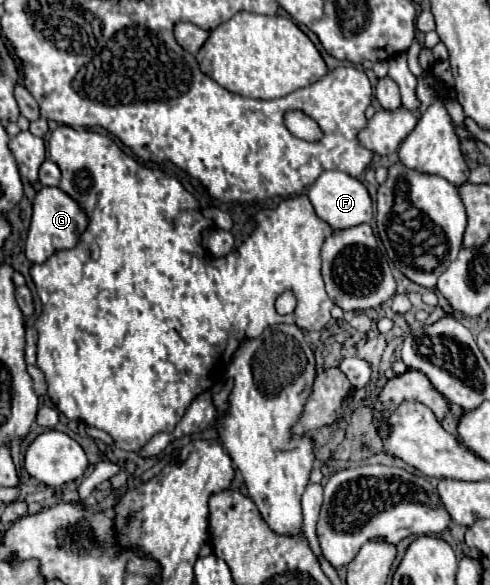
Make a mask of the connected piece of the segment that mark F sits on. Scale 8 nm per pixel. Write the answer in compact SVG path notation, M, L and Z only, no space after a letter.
M322 172L320 178L310 186L308 198L310 198L316 214L326 224L330 224L334 230L346 230L346 228L370 222L374 216L372 200L368 196L366 186L360 180L356 180L344 172Z

